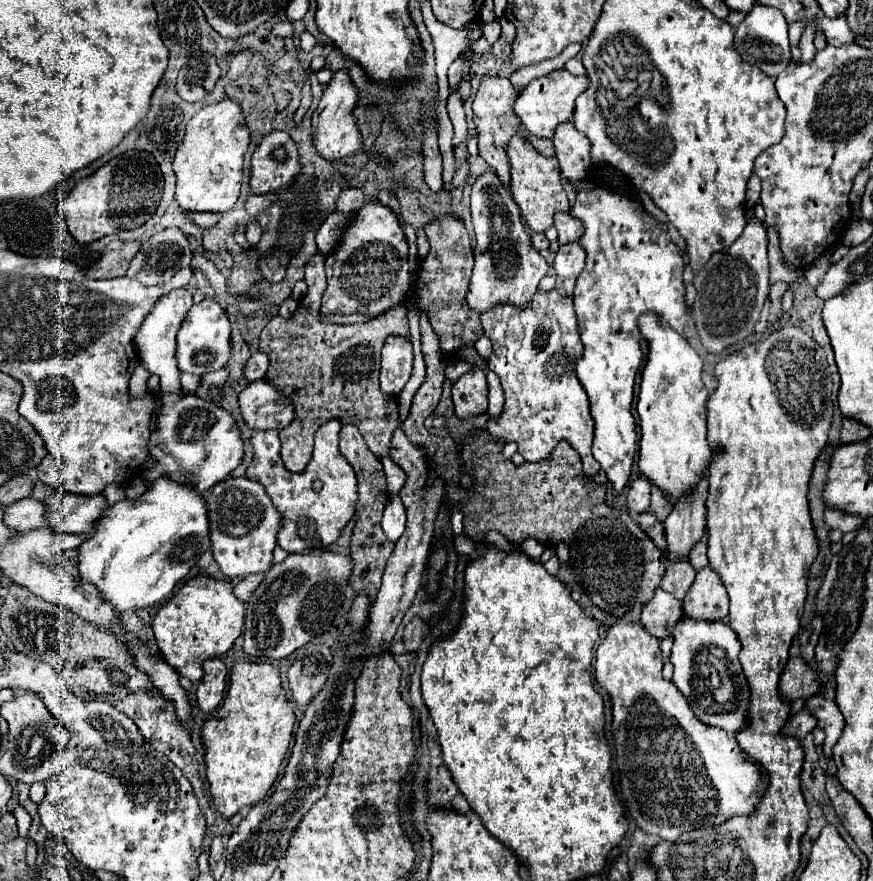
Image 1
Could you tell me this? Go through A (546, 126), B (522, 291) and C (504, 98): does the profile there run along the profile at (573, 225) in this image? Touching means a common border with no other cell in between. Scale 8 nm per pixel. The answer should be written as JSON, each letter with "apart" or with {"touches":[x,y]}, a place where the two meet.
{"A":"apart","B":"apart","C":"apart"}

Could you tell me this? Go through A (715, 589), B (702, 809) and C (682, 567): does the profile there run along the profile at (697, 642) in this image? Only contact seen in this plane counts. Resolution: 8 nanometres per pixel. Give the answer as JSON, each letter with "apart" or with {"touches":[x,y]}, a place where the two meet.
{"A":{"touches":[704,620]},"B":{"touches":[695,715]},"C":"apart"}

